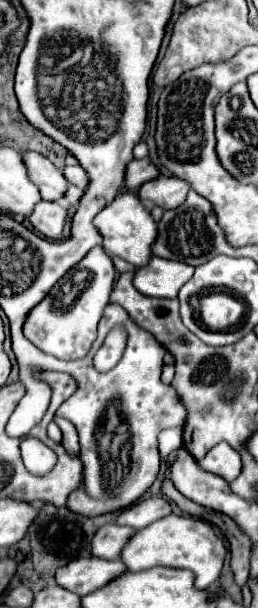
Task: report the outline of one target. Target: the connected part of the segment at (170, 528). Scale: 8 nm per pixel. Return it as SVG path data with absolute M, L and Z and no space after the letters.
M169 515L137 531L125 545L121 559L125 561L129 571L145 571L151 567L191 569L197 575L195 585L199 589L207 589L221 577L225 555L227 555L225 543L215 533L211 523L197 519L197 517L189 517L189 515Z

